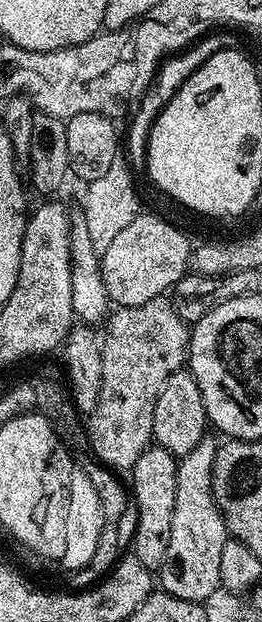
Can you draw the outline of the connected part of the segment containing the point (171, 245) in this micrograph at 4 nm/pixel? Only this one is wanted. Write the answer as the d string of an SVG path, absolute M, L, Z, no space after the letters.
M141 211L134 219L134 223L121 231L106 247L106 251L100 254L100 270L102 271L102 283L106 285L106 295L113 306L121 309L138 307L142 303L153 301L155 297L167 294L173 285L183 279L189 272L190 246L188 237L180 229L175 229L168 221L148 211Z

